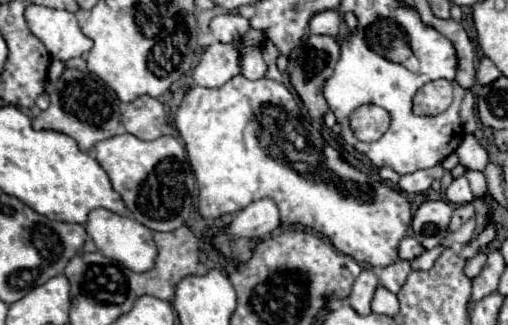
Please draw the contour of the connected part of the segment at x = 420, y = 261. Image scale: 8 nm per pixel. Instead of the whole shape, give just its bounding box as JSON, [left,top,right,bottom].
[412,245,444,271]

